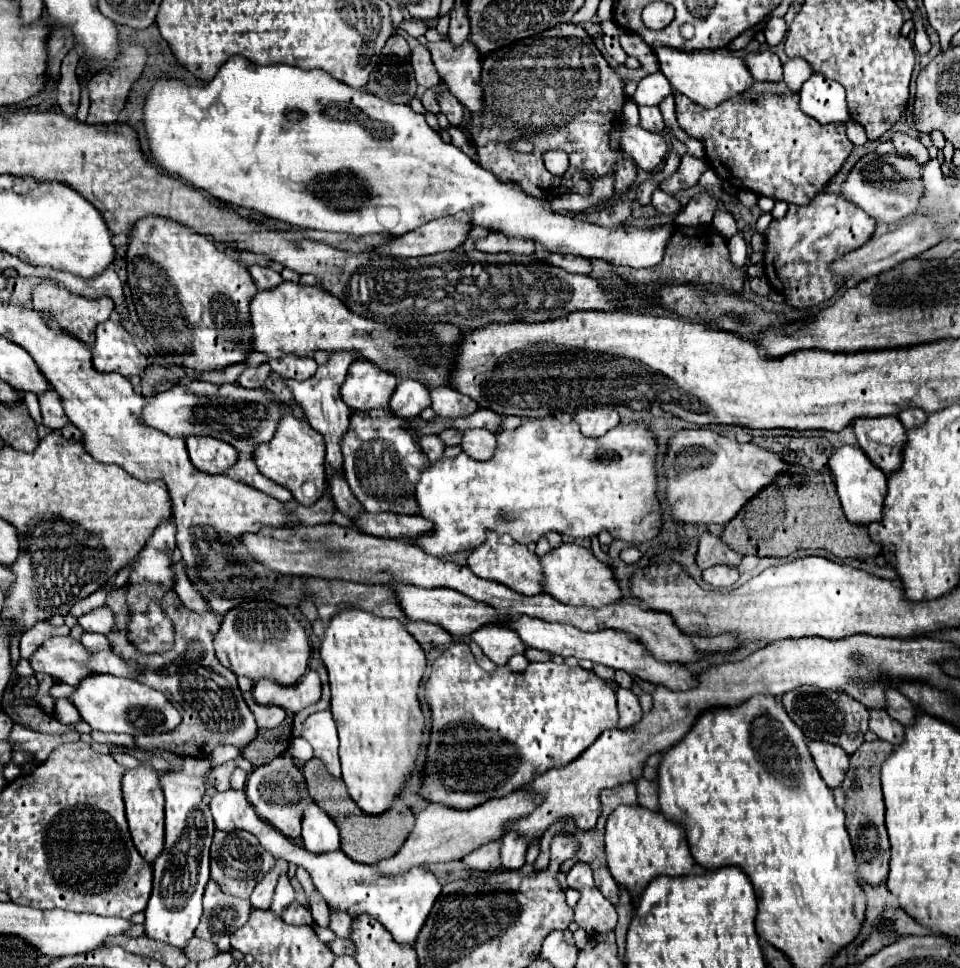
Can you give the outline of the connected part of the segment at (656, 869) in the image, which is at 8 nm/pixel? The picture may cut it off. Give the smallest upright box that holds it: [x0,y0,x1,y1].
[606,804,694,896]

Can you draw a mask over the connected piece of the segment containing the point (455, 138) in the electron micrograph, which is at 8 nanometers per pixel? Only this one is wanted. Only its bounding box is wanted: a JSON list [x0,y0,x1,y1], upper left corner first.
[448,126,476,160]

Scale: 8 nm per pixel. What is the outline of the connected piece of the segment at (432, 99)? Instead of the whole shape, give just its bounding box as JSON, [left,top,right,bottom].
[420,88,440,114]

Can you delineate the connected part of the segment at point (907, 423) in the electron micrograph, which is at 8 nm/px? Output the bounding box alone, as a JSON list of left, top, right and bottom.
[898,406,926,428]

